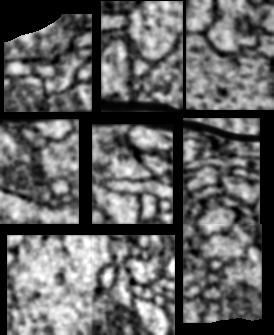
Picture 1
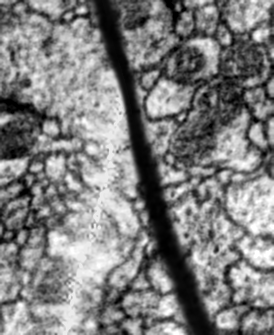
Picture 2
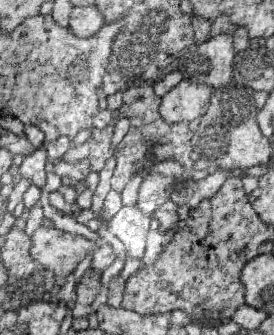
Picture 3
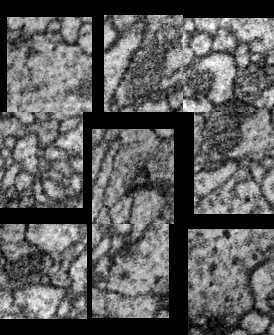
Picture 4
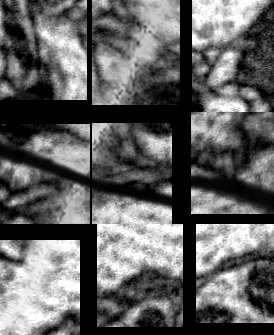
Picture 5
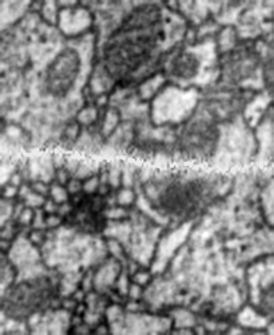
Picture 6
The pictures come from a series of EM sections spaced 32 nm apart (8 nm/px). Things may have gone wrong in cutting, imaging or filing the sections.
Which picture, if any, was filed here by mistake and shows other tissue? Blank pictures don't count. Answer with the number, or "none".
5

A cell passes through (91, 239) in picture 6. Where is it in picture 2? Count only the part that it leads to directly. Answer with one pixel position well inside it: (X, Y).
(64, 247)

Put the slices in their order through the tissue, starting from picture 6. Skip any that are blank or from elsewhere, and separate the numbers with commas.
6, 3, 4, 1, 2

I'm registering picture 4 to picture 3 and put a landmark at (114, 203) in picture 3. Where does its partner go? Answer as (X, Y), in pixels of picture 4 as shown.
(105, 219)

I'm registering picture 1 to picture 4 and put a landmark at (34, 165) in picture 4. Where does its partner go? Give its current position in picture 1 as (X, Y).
(157, 259)

